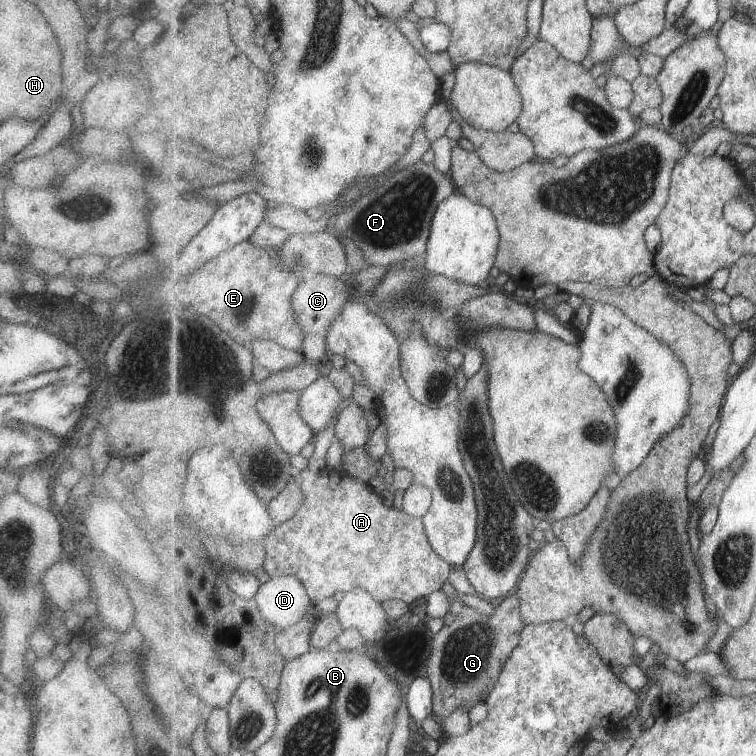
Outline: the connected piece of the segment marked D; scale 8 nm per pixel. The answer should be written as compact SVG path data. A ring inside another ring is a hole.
M295 574L262 583L255 600L262 620L275 630L299 624L311 606L307 588Z

